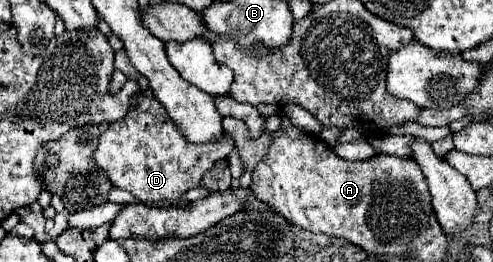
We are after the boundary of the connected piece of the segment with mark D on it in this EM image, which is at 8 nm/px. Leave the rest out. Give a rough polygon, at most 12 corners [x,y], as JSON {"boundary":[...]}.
{"boundary":[[139,91],[91,161],[141,203],[197,187],[233,149],[191,143]]}

